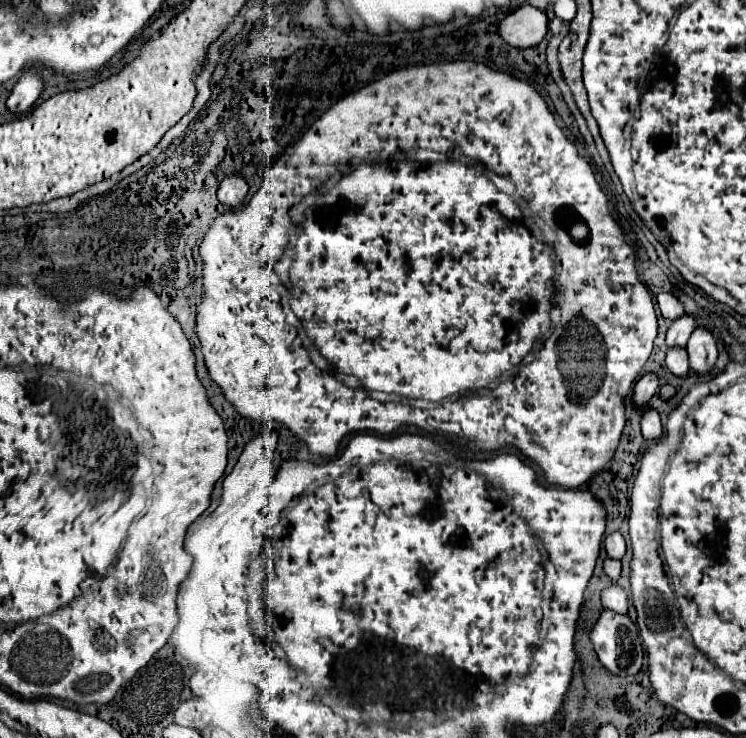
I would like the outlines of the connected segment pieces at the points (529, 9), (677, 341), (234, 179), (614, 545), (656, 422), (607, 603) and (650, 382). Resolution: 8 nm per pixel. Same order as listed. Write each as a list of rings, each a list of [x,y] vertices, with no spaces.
[[[520,6],[498,24],[498,34],[514,48],[538,44],[548,28],[548,18],[534,6]]]
[[[688,314],[672,320],[670,326],[668,326],[668,332],[666,332],[668,348],[672,348],[672,346],[686,346],[686,342],[688,342],[690,334],[694,332],[694,328],[696,328],[696,324],[694,324],[692,316],[688,316]]]
[[[228,174],[220,184],[218,184],[218,200],[230,208],[240,206],[244,196],[248,192],[248,184],[240,174]]]
[[[614,532],[614,534],[606,536],[604,546],[606,546],[608,556],[610,558],[616,558],[616,560],[620,560],[624,556],[624,552],[626,552],[626,542],[624,542],[624,538],[622,538],[620,532]]]
[[[654,408],[644,410],[640,426],[642,426],[642,436],[644,436],[646,440],[656,440],[656,438],[660,438],[660,436],[662,436],[660,416],[658,416],[658,412],[656,412]]]
[[[614,584],[610,588],[604,588],[600,592],[600,598],[602,598],[602,606],[608,608],[608,610],[614,610],[618,614],[626,614],[628,612],[628,598],[626,598],[626,592]]]
[[[644,374],[634,386],[634,404],[646,406],[648,400],[656,394],[656,390],[658,390],[658,376],[656,374]]]

